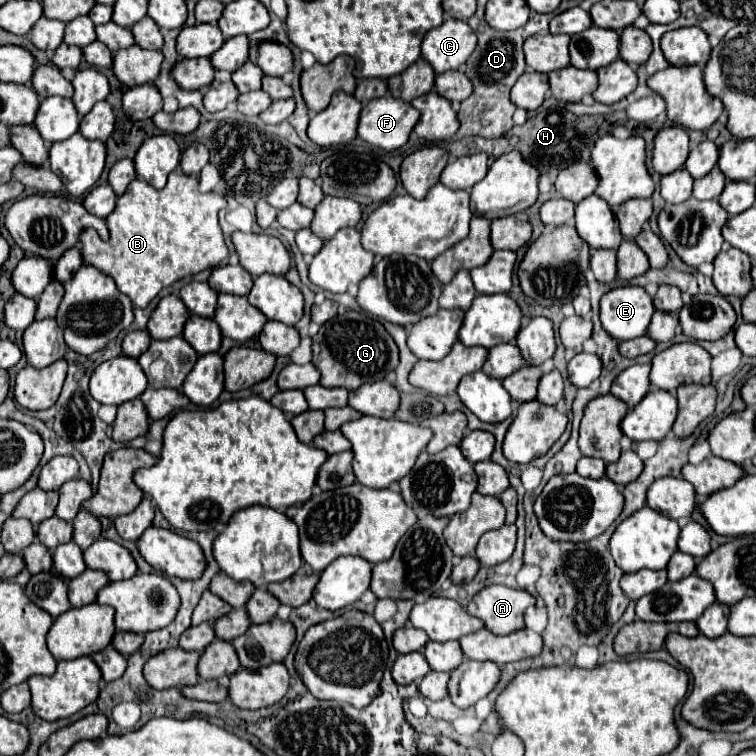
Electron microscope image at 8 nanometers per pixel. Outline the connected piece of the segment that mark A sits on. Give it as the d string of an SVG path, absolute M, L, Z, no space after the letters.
M488 586L468 604L468 612L486 622L486 628L498 636L524 628L524 612L536 598L526 590L506 586Z

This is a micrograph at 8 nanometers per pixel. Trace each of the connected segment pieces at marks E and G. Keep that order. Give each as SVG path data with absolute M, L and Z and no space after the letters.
M640 286L614 288L600 300L602 326L620 342L644 336L654 312L652 296Z
M346 310L344 314L328 320L320 326L312 338L312 364L320 370L320 384L326 388L348 388L356 390L366 382L384 380L390 370L398 366L398 346L392 336L384 330L382 322L364 310Z

